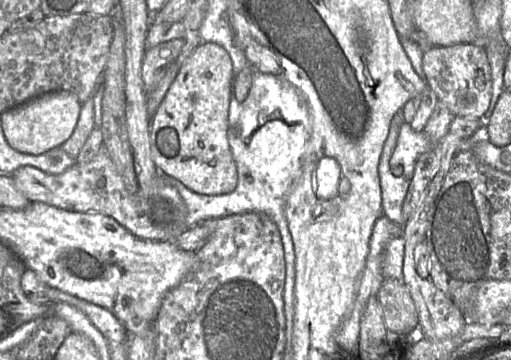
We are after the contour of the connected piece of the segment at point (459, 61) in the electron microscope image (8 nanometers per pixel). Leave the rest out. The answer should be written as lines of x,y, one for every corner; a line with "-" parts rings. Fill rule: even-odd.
473,43
433,46
423,53
426,84
455,117
481,118
492,95
492,73
486,49

